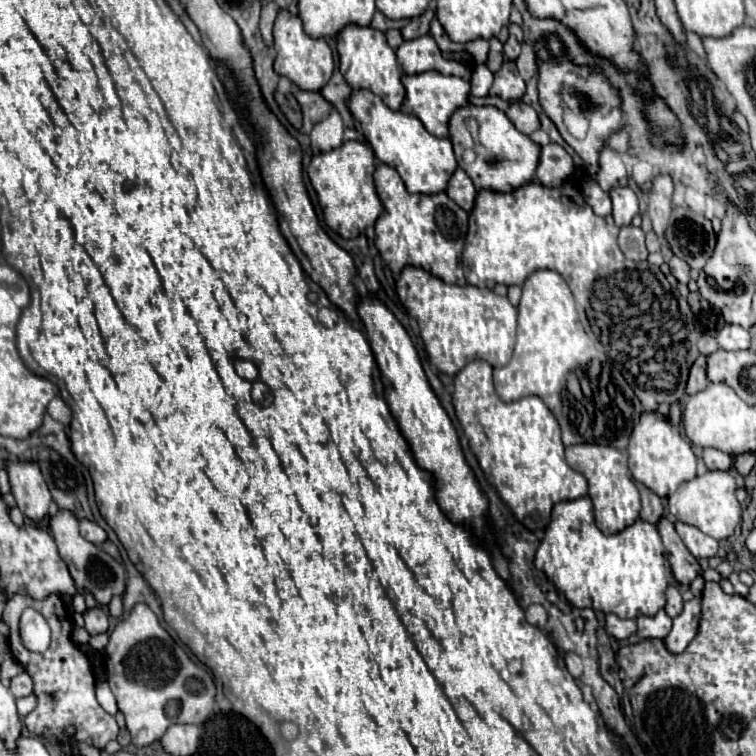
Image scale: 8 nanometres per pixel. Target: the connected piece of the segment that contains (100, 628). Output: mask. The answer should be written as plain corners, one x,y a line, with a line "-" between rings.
92,608
84,612
84,622
86,622
86,630
90,636
94,634
102,634
108,630
108,614
102,608

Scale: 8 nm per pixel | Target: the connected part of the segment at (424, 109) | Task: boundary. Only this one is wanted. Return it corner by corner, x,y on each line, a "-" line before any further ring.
424,72
424,74
414,74
414,76
404,76
402,84
406,88
406,100
400,110
406,114
410,112
412,116
418,116
418,120
422,120
422,124
426,124
426,130
430,134
448,138
450,136
448,120
460,106
468,104
470,84
458,76
444,76
440,72

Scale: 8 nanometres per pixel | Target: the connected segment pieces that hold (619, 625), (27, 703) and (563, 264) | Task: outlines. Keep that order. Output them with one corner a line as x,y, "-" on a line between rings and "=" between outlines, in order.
608,614
606,616
606,632
618,640
624,640
636,632
636,622
634,620
622,620
616,614
=
32,693
31,695
19,698
16,702
17,711
20,716
26,716
28,715
36,706
37,698
=
530,182
510,194
480,190
464,242
464,274
468,284
476,288
494,288
496,284
522,286
534,270
556,270
568,282
578,310
586,314
588,328
596,336
600,352
622,372
642,408
646,412
656,412
658,404
674,404
684,398
690,366
700,354
696,348
696,334
692,334
680,318
676,300
666,296
670,286
664,282
666,278
660,268
650,262
628,260
620,252
616,236
618,226
612,216
596,216
572,182
566,182
562,188
546,188

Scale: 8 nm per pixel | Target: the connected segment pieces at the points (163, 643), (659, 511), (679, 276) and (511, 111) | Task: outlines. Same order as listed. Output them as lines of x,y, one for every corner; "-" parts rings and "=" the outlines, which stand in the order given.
136,604
130,616
114,626
106,656
108,684
126,718
134,746
144,748
160,740
172,724
202,724
212,714
216,696
212,674
186,656
146,604
=
638,484
638,490
640,490
640,500
642,500
642,512
640,512
640,518
650,522
650,524
658,524
658,520
664,516
664,506
662,506
662,500
652,492
648,490
646,486
=
672,256
672,260
668,264
670,264
670,272
674,274
674,278
678,282
682,282
682,284
688,284
688,280
690,280
690,266
678,256
=
522,100
512,102
506,114
508,114
508,118
512,120
512,124
514,124
522,134
532,134
534,130
540,128
538,114
534,112
534,108
530,108
528,104
524,104

